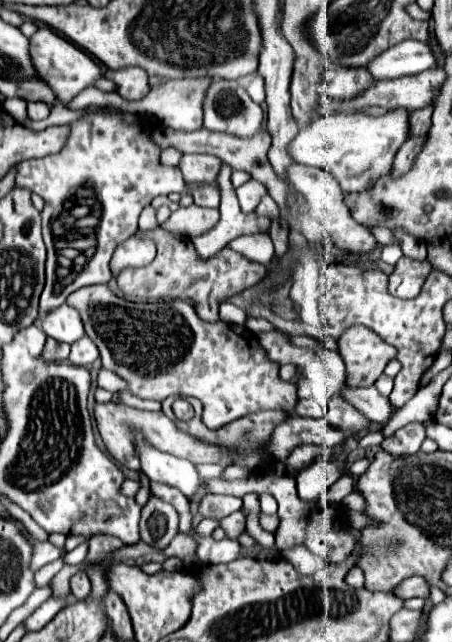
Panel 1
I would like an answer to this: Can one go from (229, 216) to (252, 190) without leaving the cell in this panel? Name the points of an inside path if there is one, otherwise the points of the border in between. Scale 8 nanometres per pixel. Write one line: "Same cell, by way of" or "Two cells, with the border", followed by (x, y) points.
Two cells, with the border (236, 189), (236, 194), (239, 200), (240, 208), (247, 213), (256, 211)

